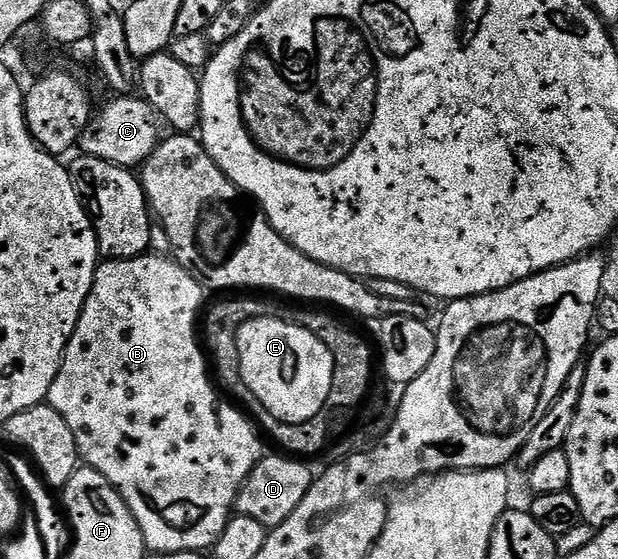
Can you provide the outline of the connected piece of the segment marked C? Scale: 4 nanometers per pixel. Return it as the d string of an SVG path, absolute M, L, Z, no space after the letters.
M120 94L112 99L116 100L110 101L101 112L99 109L86 126L80 136L79 151L129 170L139 169L162 139L162 132L156 129L157 114L151 104L139 95Z

